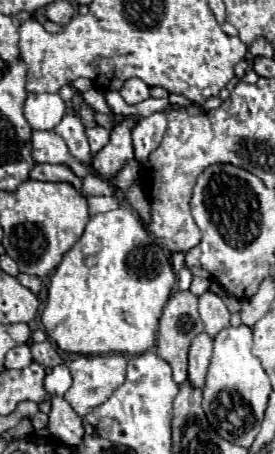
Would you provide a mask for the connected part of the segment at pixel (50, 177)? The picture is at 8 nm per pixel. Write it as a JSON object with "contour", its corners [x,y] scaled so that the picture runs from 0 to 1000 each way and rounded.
{"contour":[[[124,361],[109,374],[116,396],[167,396],[167,401],[255,401],[269,414],[298,410],[298,392],[284,392],[255,370],[211,361]]]}

